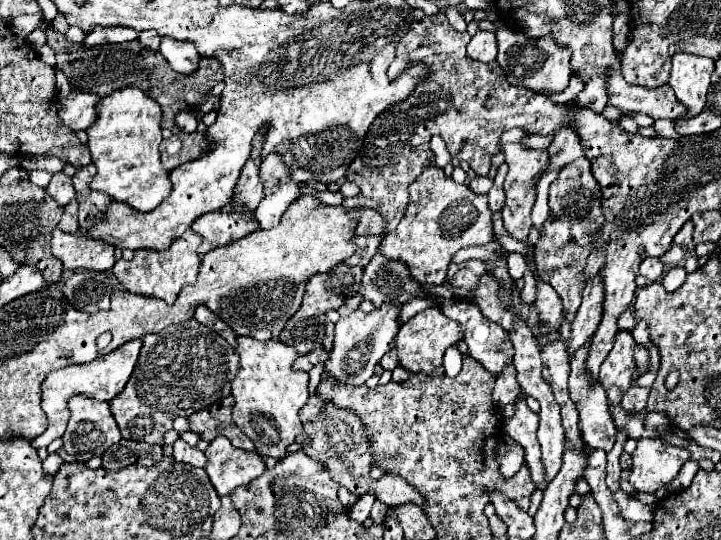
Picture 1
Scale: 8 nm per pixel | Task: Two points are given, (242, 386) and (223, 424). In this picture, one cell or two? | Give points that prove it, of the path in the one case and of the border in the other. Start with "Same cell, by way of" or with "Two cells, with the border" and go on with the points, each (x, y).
Two cells, with the border (231, 395), (235, 400), (232, 420), (252, 440), (255, 451)

